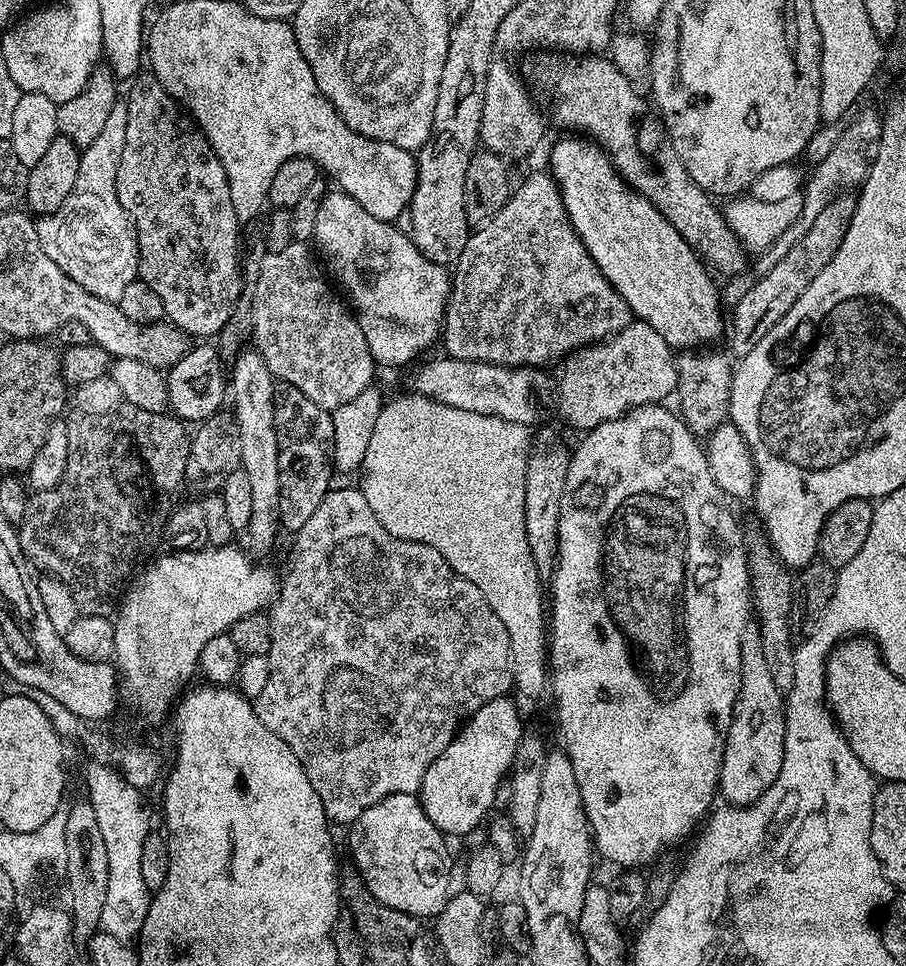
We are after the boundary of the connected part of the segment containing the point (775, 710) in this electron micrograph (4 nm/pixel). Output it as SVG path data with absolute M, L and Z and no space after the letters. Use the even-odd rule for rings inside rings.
M748 627L742 634L742 670L740 671L740 689L736 695L734 714L730 722L730 730L726 738L726 750L722 758L720 771L719 795L725 796L727 803L732 806L747 806L762 798L766 790L778 778L778 770L782 770L784 757L784 701L785 697L776 689L770 679L766 661L762 658L762 638L760 629Z

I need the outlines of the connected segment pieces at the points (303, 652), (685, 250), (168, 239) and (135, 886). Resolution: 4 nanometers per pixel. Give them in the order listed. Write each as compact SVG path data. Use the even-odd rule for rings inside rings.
M333 487L306 524L294 534L296 545L292 548L292 561L288 564L288 573L282 576L278 584L276 599L270 605L270 678L266 682L262 694L254 701L258 719L266 730L274 730L290 750L294 750L294 758L302 762L302 770L306 770L306 778L310 778L310 786L318 790L318 798L322 798L322 810L326 810L329 821L333 825L350 826L374 802L382 802L390 794L416 794L422 786L422 778L426 778L426 770L430 770L430 762L450 746L450 742L461 727L486 702L494 702L494 698L509 695L513 691L512 655L510 654L510 634L506 634L506 626L502 626L502 618L490 610L490 602L462 574L458 574L434 550L434 546L426 546L418 542L410 542L398 538L392 542L392 536L384 529L382 522L370 510L370 502L366 502L363 491L356 488ZM386 556L390 562L366 562L370 558Z
M568 134L565 140L560 140L552 148L552 168L550 167L551 179L555 180L562 194L562 202L566 206L566 214L568 220L572 224L572 229L578 234L578 238L586 246L586 250L590 254L590 258L594 258L594 262L598 266L598 270L602 270L602 274L614 287L618 290L618 294L626 302L626 306L630 306L633 317L637 321L644 321L654 328L666 340L673 350L690 350L692 346L698 345L700 342L708 342L716 340L720 335L724 336L726 332L726 314L720 309L720 300L722 301L722 292L712 281L713 273L706 267L705 261L698 255L696 249L691 248L684 241L682 234L678 234L678 230L674 230L674 226L670 226L670 222L664 215L658 211L652 203L649 202L642 194L638 194L626 183L623 177L617 172L616 167L612 164L612 159L607 152L600 147L599 144L585 138L580 134Z
M151 70L141 71L131 81L131 84L132 89L126 96L129 117L126 123L126 144L123 147L121 162L117 170L117 194L118 202L122 202L122 210L126 210L126 214L132 219L132 227L136 229L136 241L140 251L138 276L146 282L146 286L150 286L150 290L154 290L154 294L158 294L158 299L162 301L164 307L165 317L177 328L183 329L194 338L196 336L202 336L198 338L215 337L227 326L228 319L232 317L233 312L237 311L239 304L236 303L240 300L240 242L242 246L240 228L242 228L242 222L234 214L234 205L230 203L230 186L226 178L226 170L222 170L222 162L218 154L214 154L210 142L200 131L196 121L181 105L176 103L176 99L164 89L162 82L158 82L158 78Z
M89 763L84 772L88 783L87 803L94 806L98 830L102 832L102 842L106 846L108 859L108 885L106 900L102 902L100 927L114 938L132 942L139 937L146 922L150 893L146 882L142 880L141 855L142 842L146 842L148 833L153 831L154 824L148 817L148 808L144 805L144 796L112 767L105 764Z

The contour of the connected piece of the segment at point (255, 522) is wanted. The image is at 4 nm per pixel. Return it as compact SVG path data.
M257 350L241 351L230 368L230 400L234 402L234 415L239 422L242 439L241 468L249 475L252 491L253 513L246 534L250 536L249 549L255 554L268 553L278 532L280 533L279 497L281 496L278 470L278 440L274 424L274 389L276 380Z

